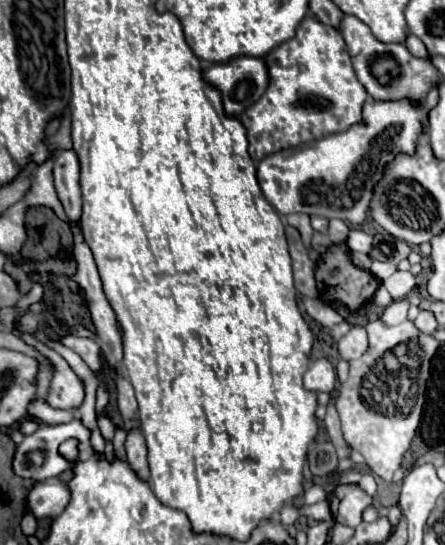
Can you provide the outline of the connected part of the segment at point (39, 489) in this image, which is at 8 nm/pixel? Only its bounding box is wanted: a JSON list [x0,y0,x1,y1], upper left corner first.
[27,482,69,518]

